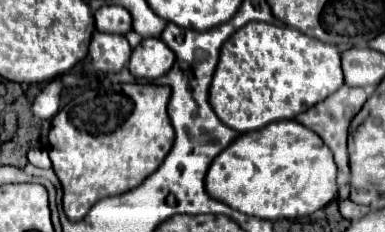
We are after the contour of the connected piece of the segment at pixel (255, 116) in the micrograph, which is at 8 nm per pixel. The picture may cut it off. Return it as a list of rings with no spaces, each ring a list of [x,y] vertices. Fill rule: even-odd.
[[[248,23],[240,27],[220,49],[220,59],[210,83],[210,105],[218,119],[238,133],[260,129],[272,121],[294,119],[304,109],[324,101],[344,85],[340,53],[334,45],[326,45],[292,27],[278,27],[270,23]]]

